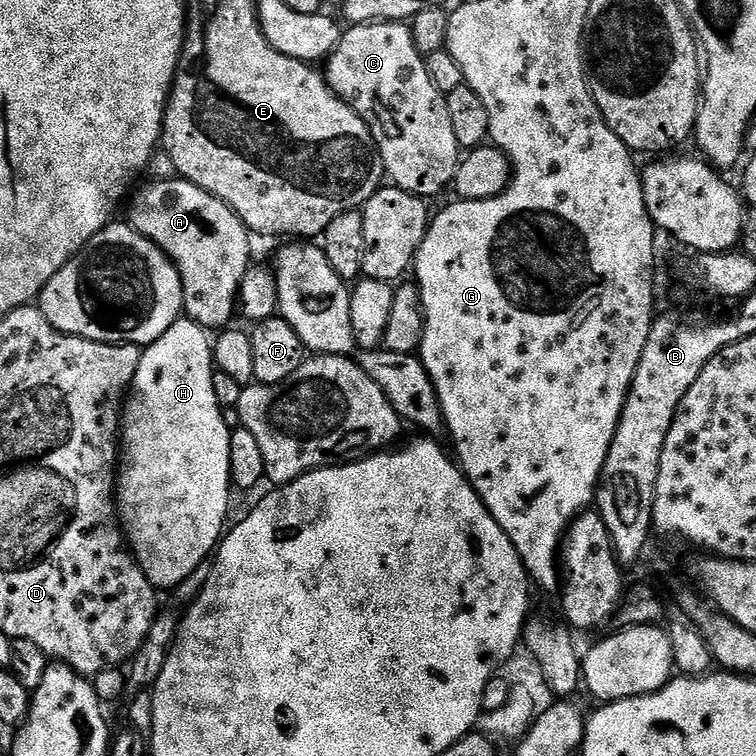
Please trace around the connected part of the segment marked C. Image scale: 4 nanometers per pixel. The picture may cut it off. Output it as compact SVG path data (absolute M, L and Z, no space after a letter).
M377 22L351 25L341 35L338 46L326 61L326 67L327 84L336 96L342 97L366 122L376 148L382 153L387 179L395 187L415 196L431 198L451 185L456 176L456 167L462 159L462 149L458 146L458 138L454 138L450 110L446 110L446 96L435 88L434 82L430 82L424 57L414 46L412 29L407 23Z

